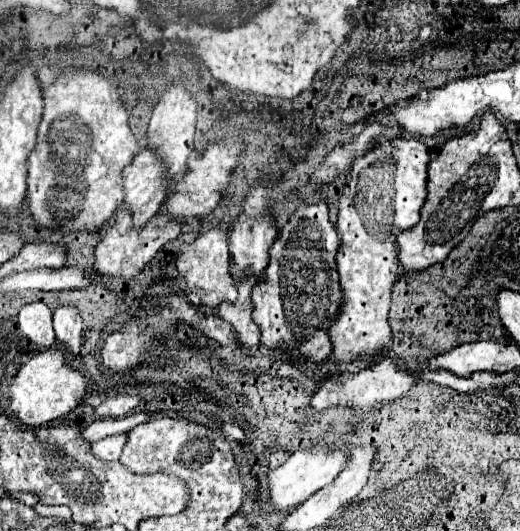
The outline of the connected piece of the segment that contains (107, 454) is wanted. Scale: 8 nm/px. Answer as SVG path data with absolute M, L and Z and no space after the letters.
M113 434L99 442L93 442L91 450L101 460L119 460L125 442L127 442L127 434Z

